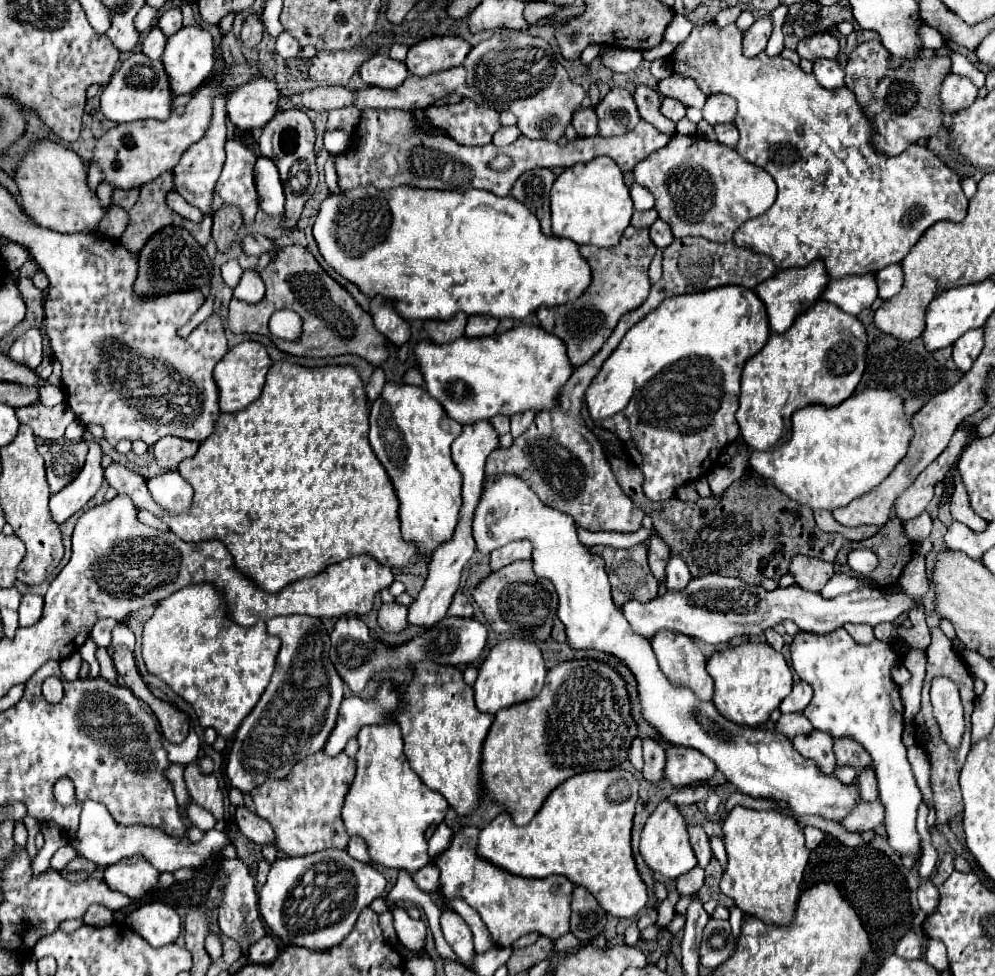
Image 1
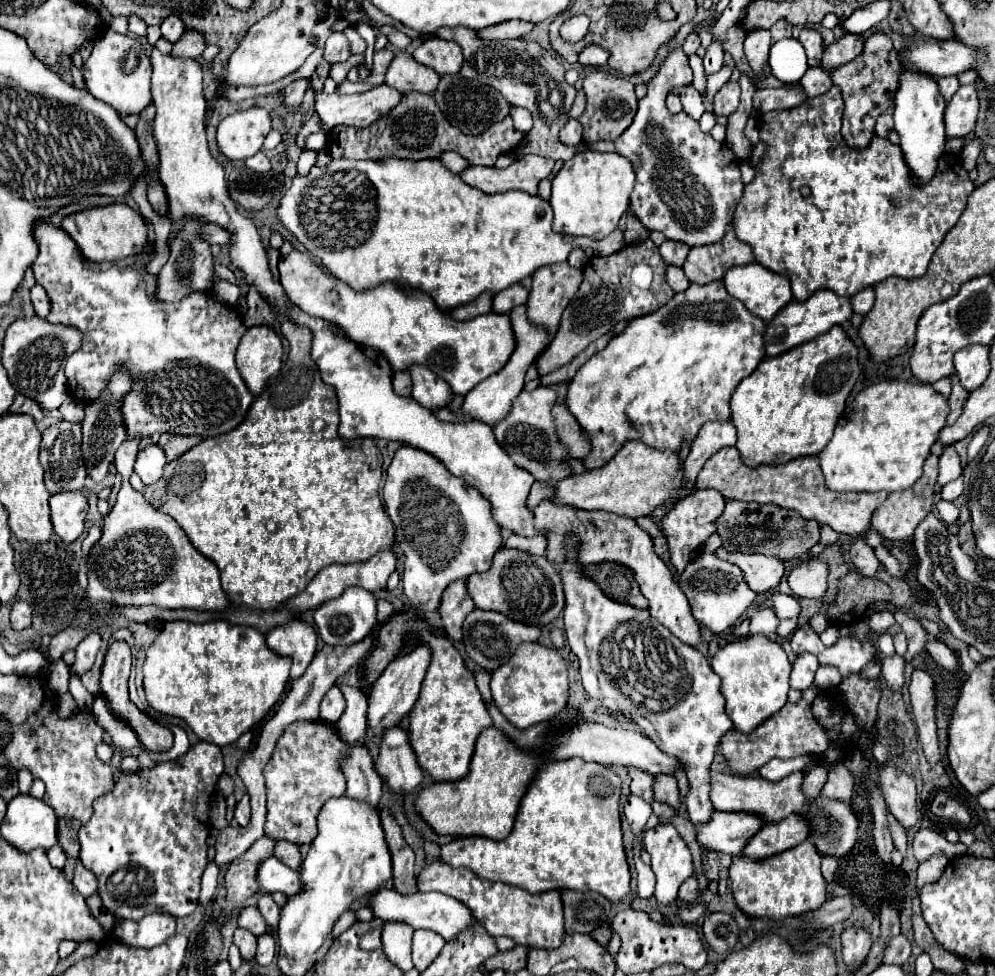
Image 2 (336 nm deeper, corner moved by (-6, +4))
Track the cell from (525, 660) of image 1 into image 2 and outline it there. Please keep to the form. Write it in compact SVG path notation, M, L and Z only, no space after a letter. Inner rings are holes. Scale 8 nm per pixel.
M522 643L512 659L500 665L492 673L490 681L492 697L504 717L516 729L528 729L536 723L552 719L568 703L568 661L552 649L540 643Z

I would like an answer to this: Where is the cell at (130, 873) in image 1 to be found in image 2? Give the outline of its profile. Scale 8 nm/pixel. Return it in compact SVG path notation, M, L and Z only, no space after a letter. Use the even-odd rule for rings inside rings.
M200 741L190 751L174 761L162 761L152 769L144 769L142 775L126 773L114 785L114 789L94 801L92 819L80 827L80 861L98 879L98 895L112 915L118 919L138 921L152 913L168 913L174 917L192 915L198 905L200 877L206 867L206 839L210 835L208 809L216 779L224 769L222 753L218 745Z

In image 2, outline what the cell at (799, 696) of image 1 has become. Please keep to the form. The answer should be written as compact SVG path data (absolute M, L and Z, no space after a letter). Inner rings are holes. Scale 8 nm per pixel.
M802 653L796 657L792 663L792 675L790 675L790 685L792 689L804 691L814 683L814 673L818 669L818 659L812 653Z

